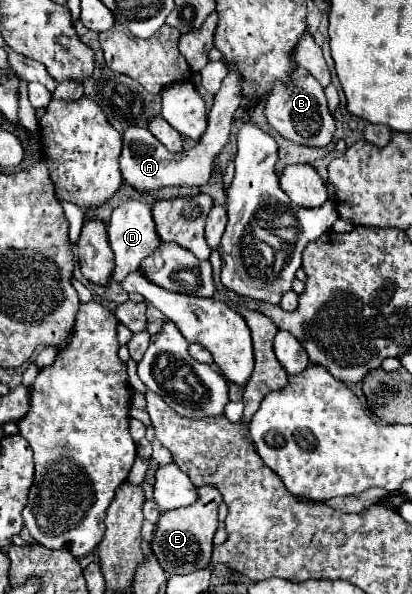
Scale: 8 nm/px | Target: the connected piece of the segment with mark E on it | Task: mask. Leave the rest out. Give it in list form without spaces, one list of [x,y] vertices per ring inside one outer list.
[[[198,488],[198,498],[192,506],[164,512],[156,524],[152,550],[166,574],[190,574],[198,568],[206,568],[212,554],[212,538],[218,530],[218,504],[220,494],[210,488]]]

